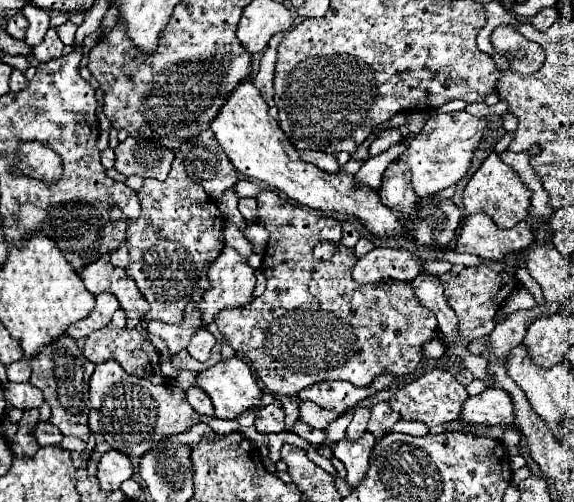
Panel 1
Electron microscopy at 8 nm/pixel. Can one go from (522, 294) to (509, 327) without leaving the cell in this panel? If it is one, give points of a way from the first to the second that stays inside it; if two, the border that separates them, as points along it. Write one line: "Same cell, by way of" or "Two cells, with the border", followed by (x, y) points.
Two cells, with the border (495, 323), (501, 322), (508, 314), (516, 312), (516, 310), (534, 308), (537, 304)

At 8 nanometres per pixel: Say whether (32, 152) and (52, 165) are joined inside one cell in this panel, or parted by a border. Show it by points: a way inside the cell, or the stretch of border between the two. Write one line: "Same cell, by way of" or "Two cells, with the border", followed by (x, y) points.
Same cell, by way of (43, 157)

